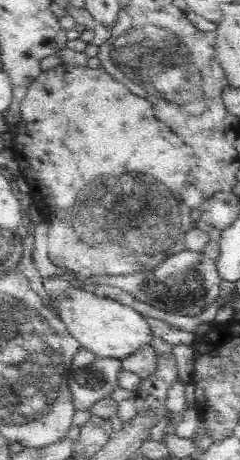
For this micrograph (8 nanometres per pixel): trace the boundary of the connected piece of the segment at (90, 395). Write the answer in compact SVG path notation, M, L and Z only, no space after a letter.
M80 348L66 375L78 410L90 410L119 388L122 360L101 358Z

